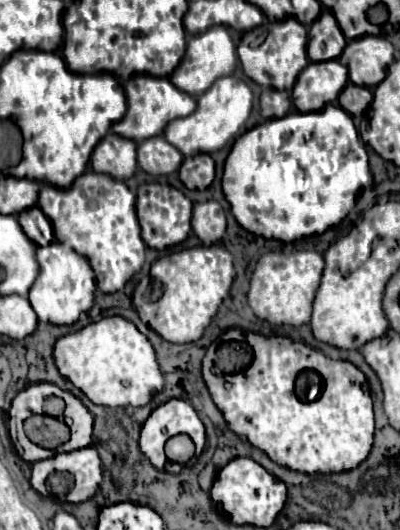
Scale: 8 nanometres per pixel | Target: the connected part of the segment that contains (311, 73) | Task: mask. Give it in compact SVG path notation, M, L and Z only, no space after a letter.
M340 61L310 63L294 85L294 107L300 113L318 111L334 103L348 85L348 69Z

